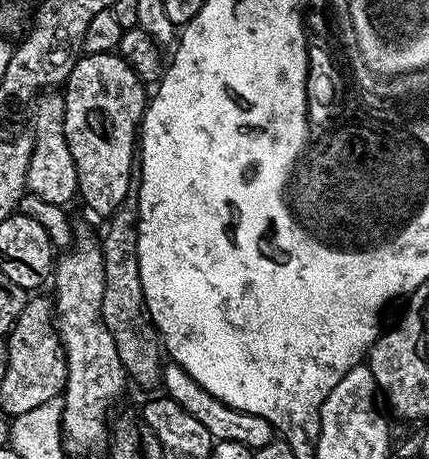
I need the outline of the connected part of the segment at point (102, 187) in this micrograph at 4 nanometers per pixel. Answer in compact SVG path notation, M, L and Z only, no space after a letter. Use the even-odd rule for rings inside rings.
M117 52L113 53L88 53L79 57L78 62L72 67L70 76L64 82L64 96L66 99L66 110L64 111L64 135L68 143L68 151L72 151L72 159L76 163L76 175L78 176L79 198L83 200L85 205L94 213L102 216L102 219L109 217L125 202L132 191L132 177L130 181L130 172L136 169L136 134L139 132L142 123L142 114L146 112L148 104L147 86L136 75L136 71L132 71L132 67L128 67L128 63Z

